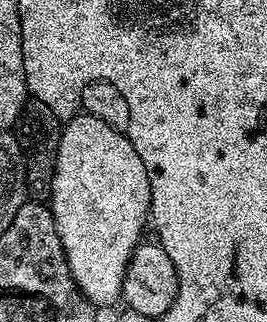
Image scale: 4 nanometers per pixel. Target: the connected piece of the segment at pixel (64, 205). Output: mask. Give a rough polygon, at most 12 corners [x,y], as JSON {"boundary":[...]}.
{"boundary":[[100,118],[65,121],[48,207],[78,289],[122,295],[148,170]]}

